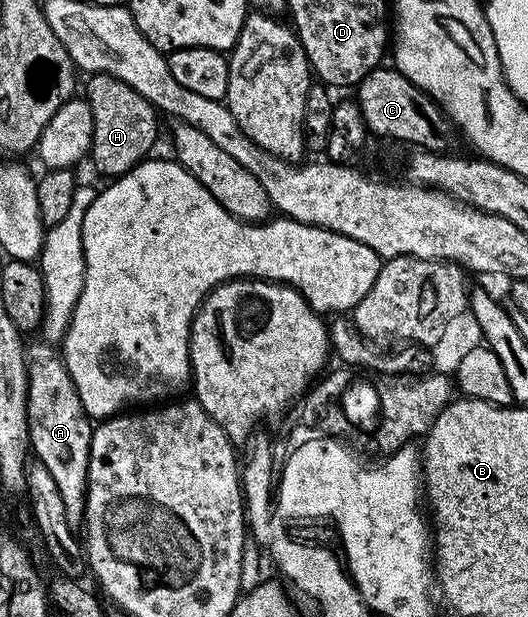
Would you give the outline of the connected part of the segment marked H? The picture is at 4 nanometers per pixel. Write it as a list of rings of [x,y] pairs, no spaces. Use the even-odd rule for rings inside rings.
[[[90,74],[87,79],[84,97],[92,110],[92,144],[88,155],[89,161],[94,161],[95,168],[102,174],[110,174],[109,176],[127,174],[133,166],[137,166],[153,151],[150,149],[158,138],[159,111],[155,110],[151,102],[144,100],[144,96],[136,92],[136,88],[128,88],[128,84],[124,84],[124,80],[116,76]]]

